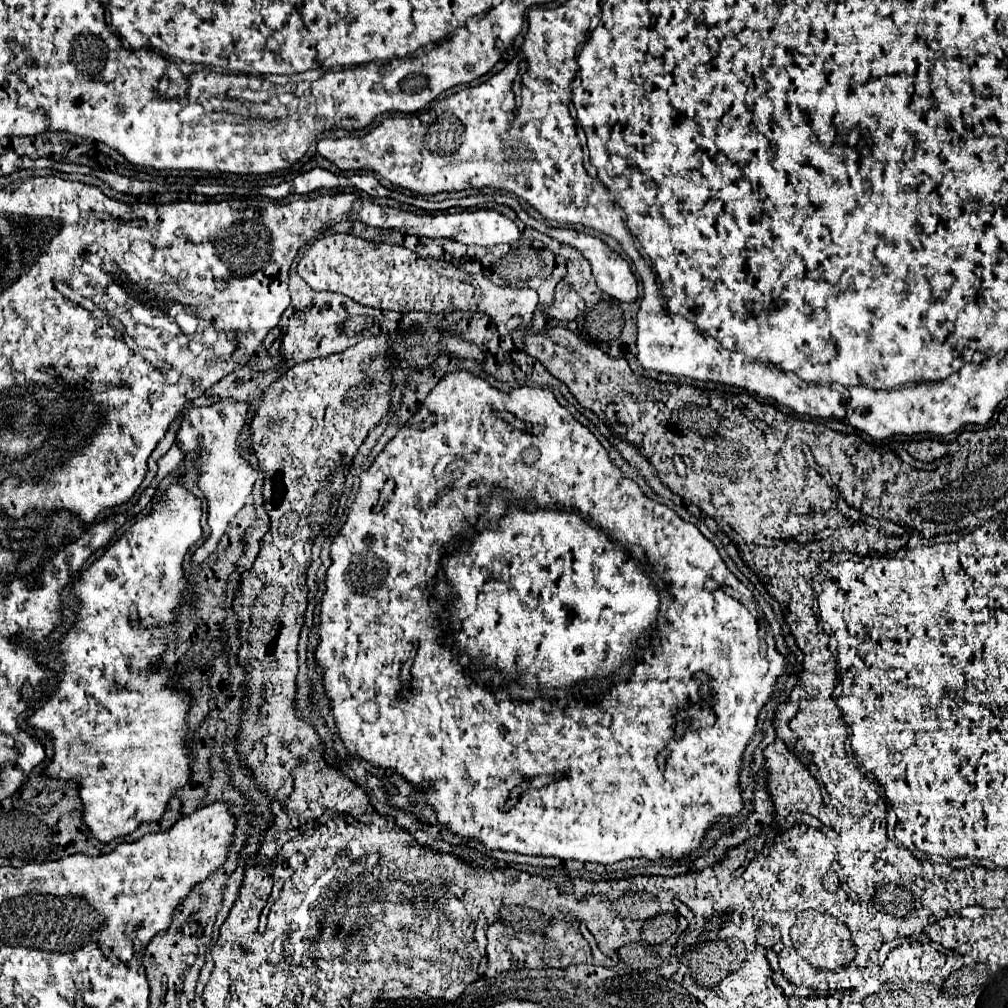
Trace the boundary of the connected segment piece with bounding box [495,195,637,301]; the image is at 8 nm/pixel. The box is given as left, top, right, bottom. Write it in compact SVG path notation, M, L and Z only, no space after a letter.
M497 195L495 199L497 199L497 203L503 203L503 205L513 207L513 209L515 209L515 213L517 213L517 217L519 217L525 225L529 225L529 227L533 227L533 229L537 229L537 231L541 231L541 233L545 233L545 235L549 235L549 237L557 239L559 243L567 243L567 245L571 245L571 247L579 249L579 251L583 253L583 257L591 263L593 277L595 277L595 281L597 281L597 287L599 287L603 293L611 295L611 297L613 297L613 299L617 299L617 301L635 301L635 299L637 299L637 279L635 279L635 275L631 273L629 263L627 263L621 255L617 255L615 251L611 251L611 249L609 249L609 247L607 247L601 239L597 239L597 237L593 237L593 235L577 233L577 231L573 231L573 229L549 227L549 225L545 225L545 223L541 223L541 221L535 221L535 219L533 219L533 217L529 217L529 215L523 211L523 207L521 207L515 199L511 199L511 197Z

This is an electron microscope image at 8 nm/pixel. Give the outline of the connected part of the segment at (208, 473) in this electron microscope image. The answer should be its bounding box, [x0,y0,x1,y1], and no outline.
[153,399,257,565]

